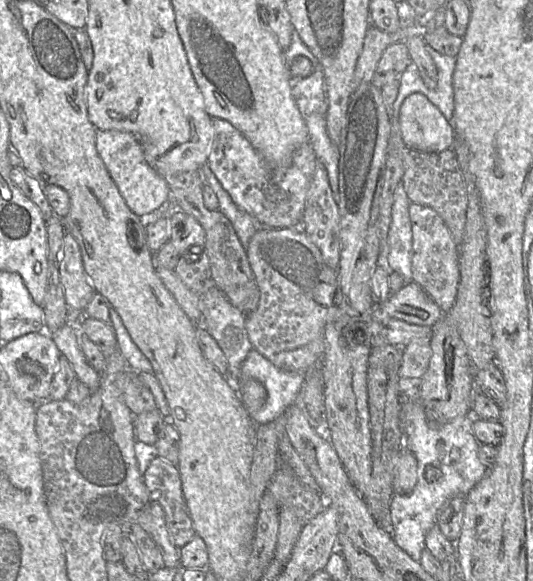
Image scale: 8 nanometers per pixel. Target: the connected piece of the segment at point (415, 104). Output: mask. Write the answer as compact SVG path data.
M412 93L403 101L399 115L399 131L404 144L422 152L441 152L452 148L455 132L452 123L422 93Z

